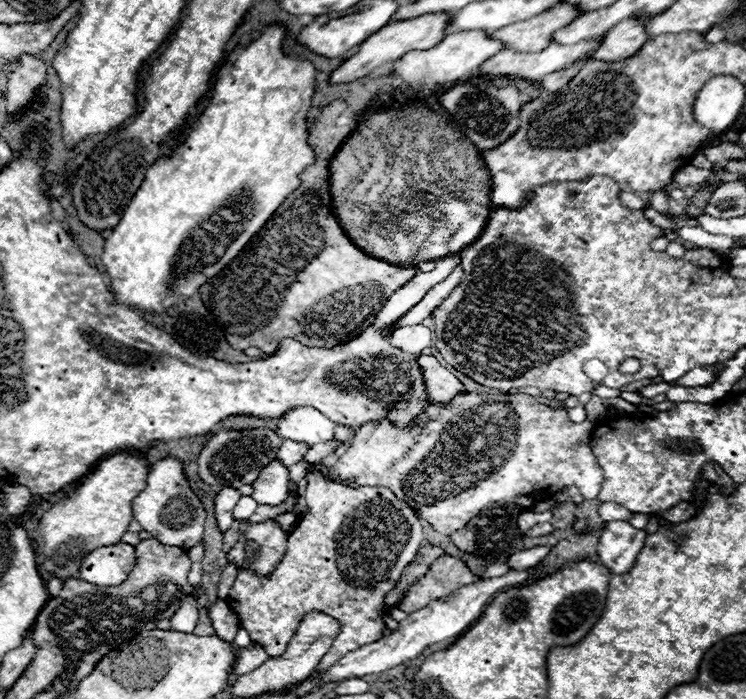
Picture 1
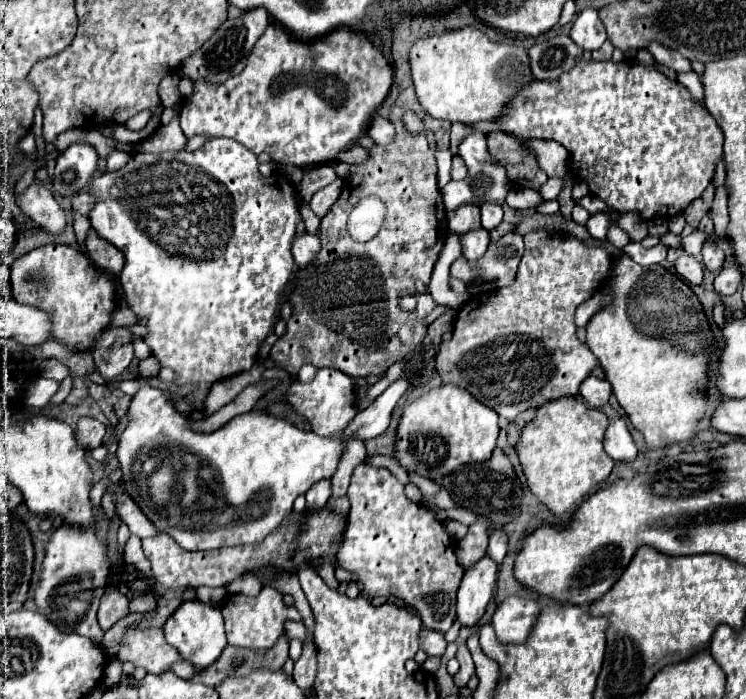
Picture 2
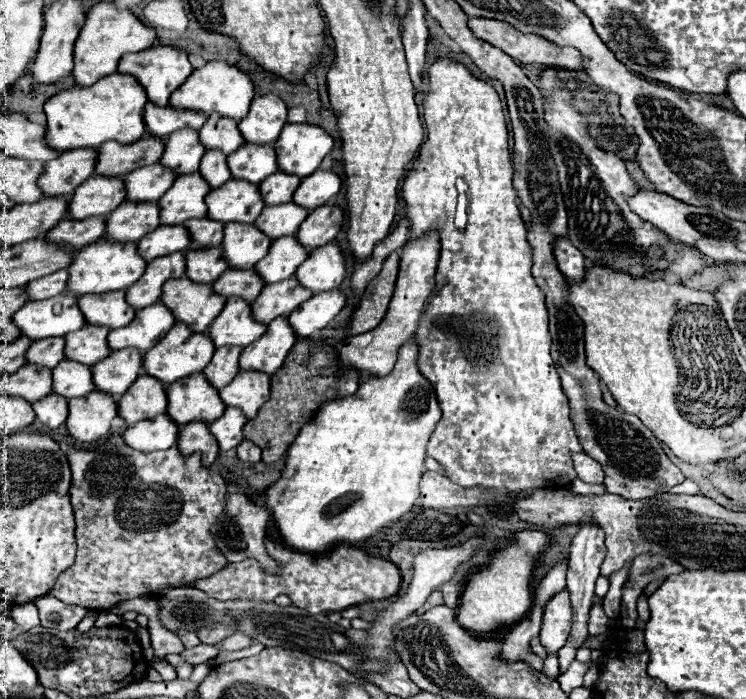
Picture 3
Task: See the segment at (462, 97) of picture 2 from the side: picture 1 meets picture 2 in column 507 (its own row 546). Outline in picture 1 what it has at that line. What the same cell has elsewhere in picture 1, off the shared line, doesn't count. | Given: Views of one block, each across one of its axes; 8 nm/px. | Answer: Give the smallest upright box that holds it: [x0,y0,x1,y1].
[38,452,148,580]

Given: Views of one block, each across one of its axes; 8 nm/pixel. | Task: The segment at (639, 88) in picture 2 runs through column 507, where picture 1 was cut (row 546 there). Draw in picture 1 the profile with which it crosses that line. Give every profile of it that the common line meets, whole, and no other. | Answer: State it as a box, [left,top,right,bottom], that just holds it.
[78,542,134,586]

